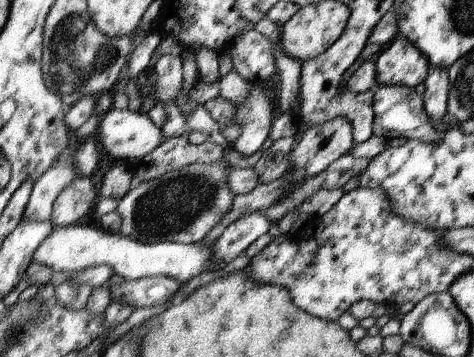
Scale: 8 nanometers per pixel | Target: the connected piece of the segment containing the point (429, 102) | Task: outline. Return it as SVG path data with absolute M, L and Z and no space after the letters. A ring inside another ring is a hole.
M435 68L427 76L425 92L422 97L425 112L433 120L443 121L448 113L448 92L450 87L448 69Z

